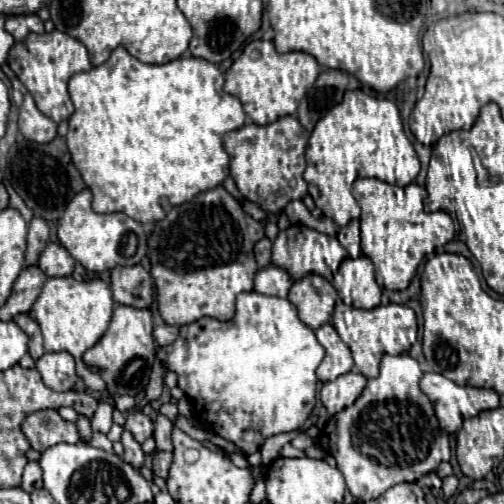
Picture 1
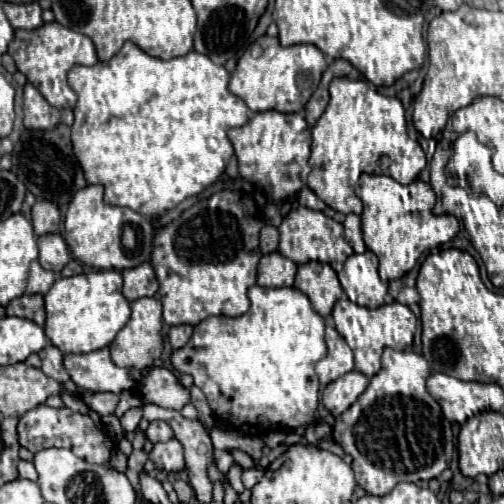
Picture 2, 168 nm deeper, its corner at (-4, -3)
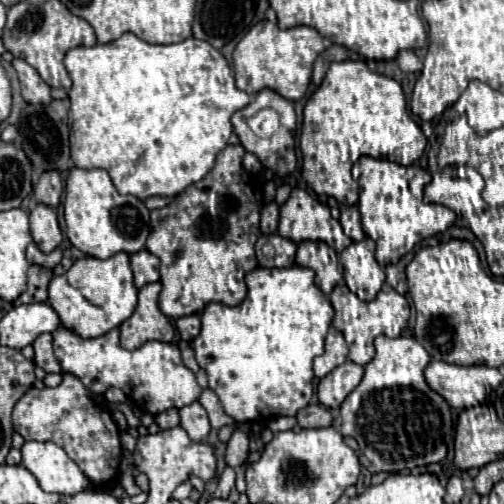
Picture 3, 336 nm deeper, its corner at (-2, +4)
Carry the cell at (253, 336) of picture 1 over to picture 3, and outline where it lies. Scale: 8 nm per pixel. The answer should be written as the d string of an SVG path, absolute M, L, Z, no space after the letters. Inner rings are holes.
M296 265L288 267L288 269L262 269L262 267L258 267L258 269L254 269L252 273L246 275L246 285L248 285L248 295L240 305L226 307L222 303L210 303L202 311L202 315L200 315L200 319L202 319L200 335L190 341L192 349L194 349L194 355L196 355L196 361L198 361L200 369L204 369L206 375L208 375L208 387L218 395L226 415L230 415L232 419L236 419L236 421L270 421L270 419L282 417L282 415L296 415L300 409L304 409L310 403L310 397L314 395L312 359L316 355L324 353L324 337L326 337L328 327L332 323L334 309L328 303L328 299L324 297L324 293L314 285L314 273L310 269L304 269L304 267L296 267Z

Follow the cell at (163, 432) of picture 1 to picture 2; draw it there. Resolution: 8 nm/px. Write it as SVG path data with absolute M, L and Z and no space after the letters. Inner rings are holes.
M172 438L168 442L156 442L154 448L150 450L148 458L154 462L158 472L184 472L186 462L184 462L184 450L182 444Z

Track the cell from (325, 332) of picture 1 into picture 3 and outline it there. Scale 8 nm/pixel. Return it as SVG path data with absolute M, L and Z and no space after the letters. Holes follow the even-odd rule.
M330 327L326 335L326 351L314 359L316 377L324 377L326 373L342 365L346 359L348 359L348 345L344 341L344 335L334 327Z

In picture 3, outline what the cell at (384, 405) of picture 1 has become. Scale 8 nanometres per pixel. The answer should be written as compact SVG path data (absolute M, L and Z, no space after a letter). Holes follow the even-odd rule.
M382 335L376 337L374 345L376 357L364 367L360 385L344 399L340 415L334 419L336 431L358 441L370 461L372 475L440 463L454 441L454 427L448 403L424 381L430 355L414 337L390 339Z

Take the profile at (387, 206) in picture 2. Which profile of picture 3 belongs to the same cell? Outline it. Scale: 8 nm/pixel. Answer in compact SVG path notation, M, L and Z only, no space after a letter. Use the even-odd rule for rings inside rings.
M360 157L356 163L360 165L354 164L352 177L360 185L358 211L362 215L364 233L376 243L376 261L380 267L398 263L398 259L412 251L416 243L446 231L454 223L454 211L422 201L424 187L432 181L428 171L422 171L418 165L402 167L398 163L372 157Z

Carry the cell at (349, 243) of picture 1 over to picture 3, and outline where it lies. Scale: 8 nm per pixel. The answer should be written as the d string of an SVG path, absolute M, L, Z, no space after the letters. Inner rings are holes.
M342 207L340 213L340 225L344 229L344 233L352 239L352 241L362 241L364 239L364 231L362 231L362 223L360 223L360 213L358 207Z

